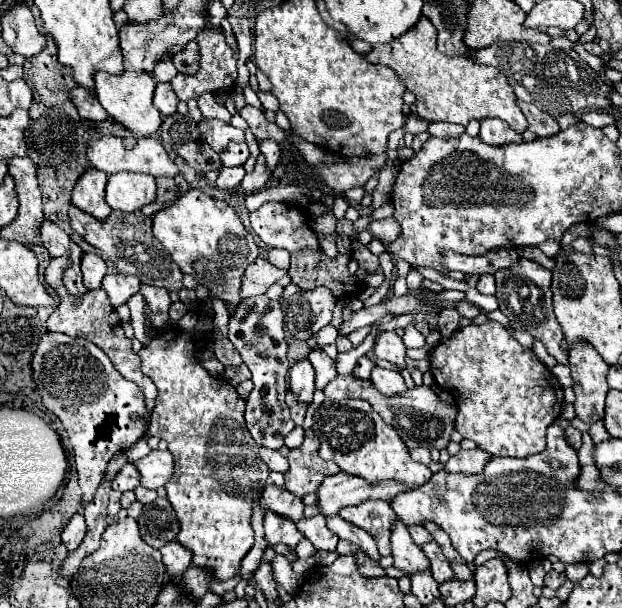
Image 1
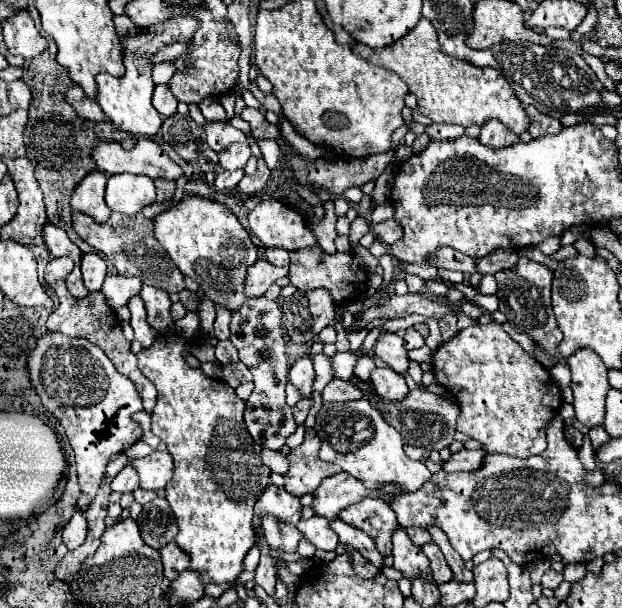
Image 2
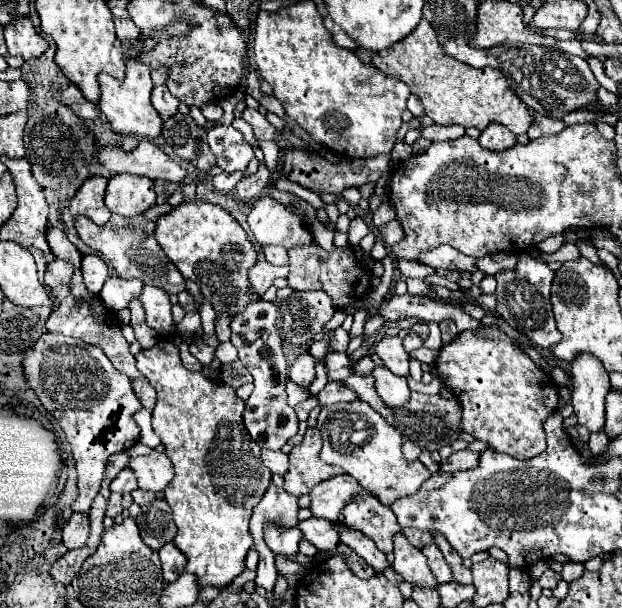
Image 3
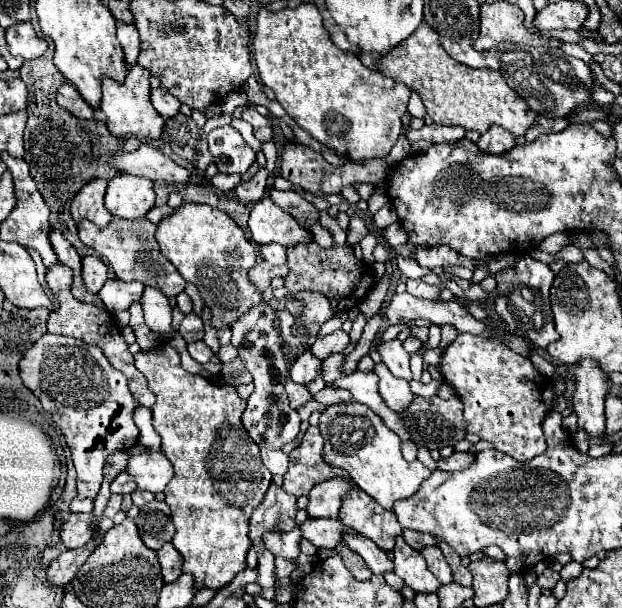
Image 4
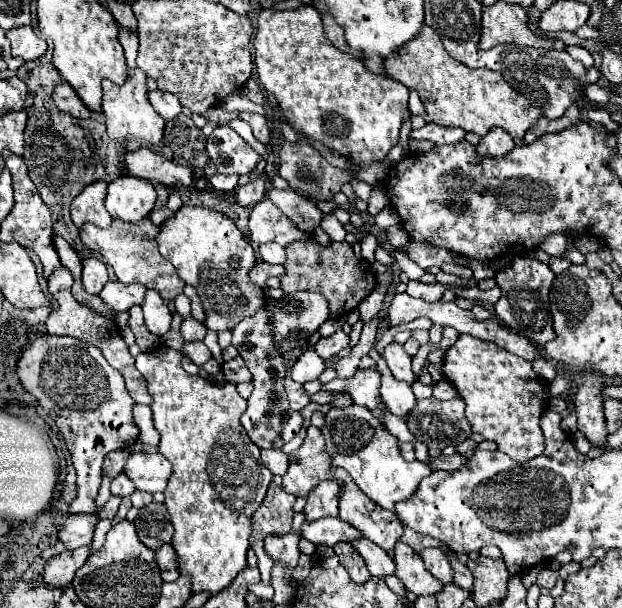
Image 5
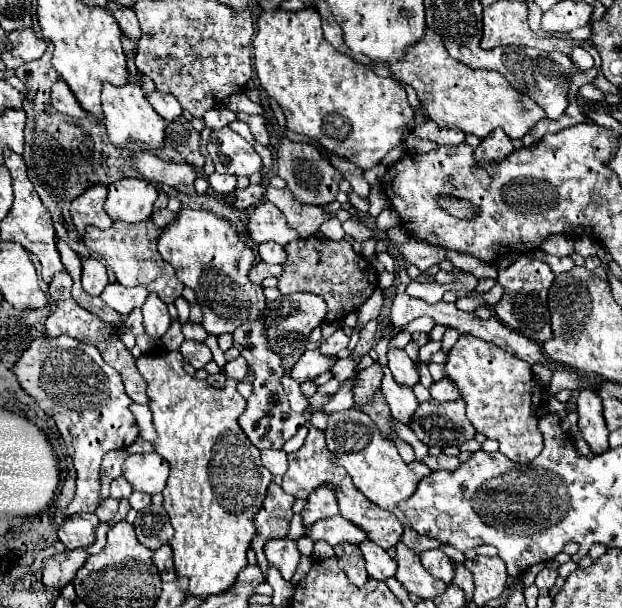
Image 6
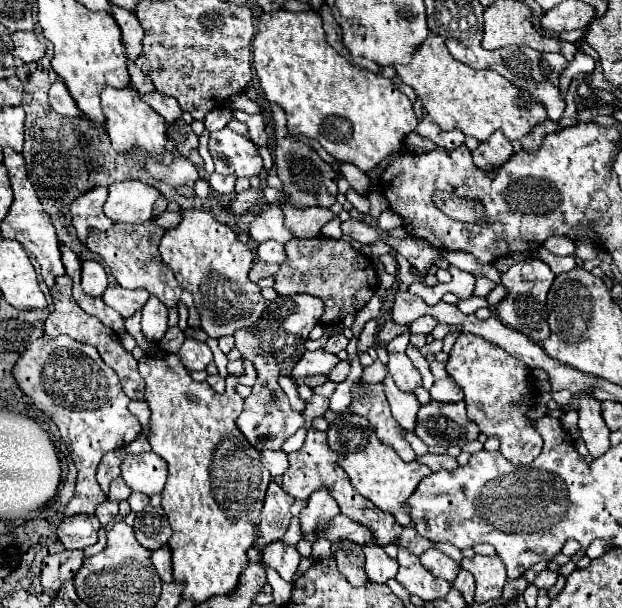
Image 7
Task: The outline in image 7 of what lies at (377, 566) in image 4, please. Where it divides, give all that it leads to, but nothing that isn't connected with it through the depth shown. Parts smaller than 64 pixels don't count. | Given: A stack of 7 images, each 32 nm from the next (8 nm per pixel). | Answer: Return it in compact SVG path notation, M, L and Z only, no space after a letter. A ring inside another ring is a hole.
M364 546L366 554L366 572L368 578L376 584L386 584L398 572L398 562L388 558L380 546Z

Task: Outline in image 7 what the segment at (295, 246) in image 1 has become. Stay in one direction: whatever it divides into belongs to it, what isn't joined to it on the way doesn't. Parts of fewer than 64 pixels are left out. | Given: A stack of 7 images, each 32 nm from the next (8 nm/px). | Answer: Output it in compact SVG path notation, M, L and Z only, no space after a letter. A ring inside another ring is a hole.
M268 206L250 226L250 236L256 242L266 242L266 240L276 240L286 244L292 236L290 230L284 228L284 214L276 206Z

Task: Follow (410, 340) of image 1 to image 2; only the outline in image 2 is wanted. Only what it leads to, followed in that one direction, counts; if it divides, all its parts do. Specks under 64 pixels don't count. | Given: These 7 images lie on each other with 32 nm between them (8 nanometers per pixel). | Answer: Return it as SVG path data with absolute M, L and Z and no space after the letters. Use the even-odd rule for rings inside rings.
M408 328L406 336L404 336L404 348L412 350L412 348L422 348L422 346L424 346L424 338L416 330Z

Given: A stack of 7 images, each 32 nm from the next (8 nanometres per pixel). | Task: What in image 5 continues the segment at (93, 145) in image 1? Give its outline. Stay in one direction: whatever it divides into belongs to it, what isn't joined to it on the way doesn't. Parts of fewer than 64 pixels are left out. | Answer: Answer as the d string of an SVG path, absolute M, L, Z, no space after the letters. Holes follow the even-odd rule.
M150 148L128 152L124 158L124 166L130 170L131 175L146 178L150 182L170 182L186 188L194 182L194 172L188 166L174 164L172 160L166 160Z

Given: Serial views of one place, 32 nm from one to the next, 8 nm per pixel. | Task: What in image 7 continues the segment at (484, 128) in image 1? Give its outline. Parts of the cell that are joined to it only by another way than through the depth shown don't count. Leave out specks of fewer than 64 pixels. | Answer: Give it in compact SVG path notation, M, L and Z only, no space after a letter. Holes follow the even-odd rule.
M496 130L486 142L482 142L472 152L474 164L484 172L492 172L492 170L500 168L504 162L508 162L510 156L512 156L512 144L504 138L504 134L500 130Z

